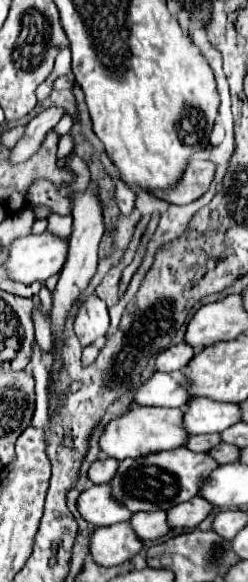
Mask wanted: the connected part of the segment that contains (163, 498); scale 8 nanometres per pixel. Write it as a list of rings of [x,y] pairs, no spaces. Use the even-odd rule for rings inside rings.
[[[185,447],[173,451],[159,451],[137,459],[125,459],[119,463],[115,477],[109,481],[111,495],[133,513],[167,509],[175,503],[195,497],[203,479],[207,479],[207,475],[215,467],[217,463],[207,453],[191,453]]]

